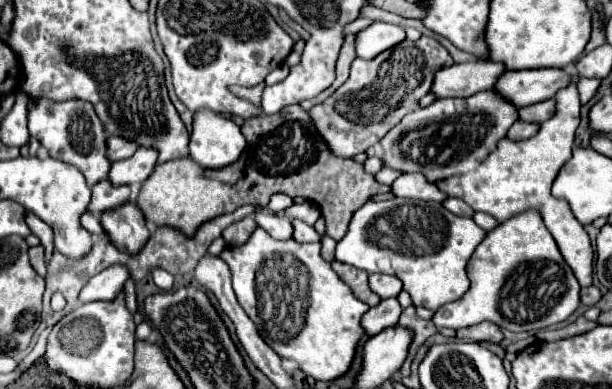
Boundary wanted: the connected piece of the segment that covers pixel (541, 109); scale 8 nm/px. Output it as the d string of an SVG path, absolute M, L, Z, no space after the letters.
M554 98L552 100L544 100L544 102L538 102L538 104L520 108L520 120L542 124L546 118L552 118L554 110L556 110L556 100Z

